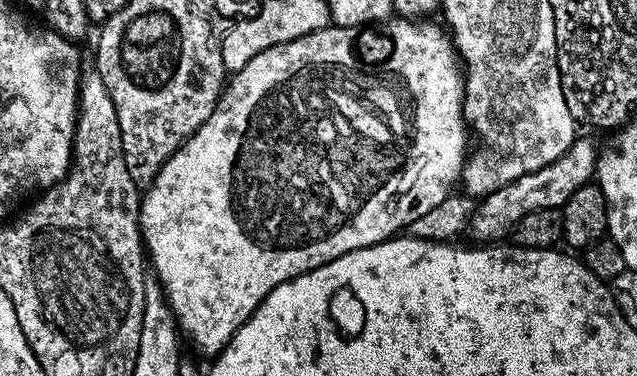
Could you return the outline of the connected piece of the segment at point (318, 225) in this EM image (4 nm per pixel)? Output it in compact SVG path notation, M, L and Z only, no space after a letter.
M392 16L380 21L378 24L364 24L362 26L336 26L332 24L320 30L314 30L312 34L306 34L297 40L289 40L285 44L277 44L273 48L253 56L253 60L249 60L249 64L245 64L245 68L236 70L230 75L229 81L224 85L223 92L219 96L219 105L211 113L209 120L205 120L205 124L201 124L201 128L197 128L197 132L193 137L188 138L180 146L179 151L165 165L159 168L159 175L155 177L150 186L146 187L139 204L139 232L143 239L146 253L149 255L150 269L151 266L155 269L152 270L154 277L159 279L159 284L163 288L164 295L171 308L171 316L175 319L176 327L182 331L185 338L185 333L187 333L188 340L201 353L214 356L220 354L226 346L229 346L231 337L239 331L241 324L245 324L245 320L249 320L249 316L262 304L265 296L269 296L269 292L273 292L273 288L285 284L290 278L301 276L307 270L321 268L325 264L337 260L337 256L345 256L345 252L353 252L366 246L376 246L378 242L385 242L389 238L396 237L400 232L406 231L407 226L413 220L420 219L425 212L436 207L437 204L445 200L456 189L463 173L465 155L469 150L469 142L467 146L469 130L463 120L463 74L461 73L461 62L455 53L455 47L450 37L445 33L444 27L442 25L439 26L434 26L431 20L424 21L422 24L416 24L412 19L402 16Z

